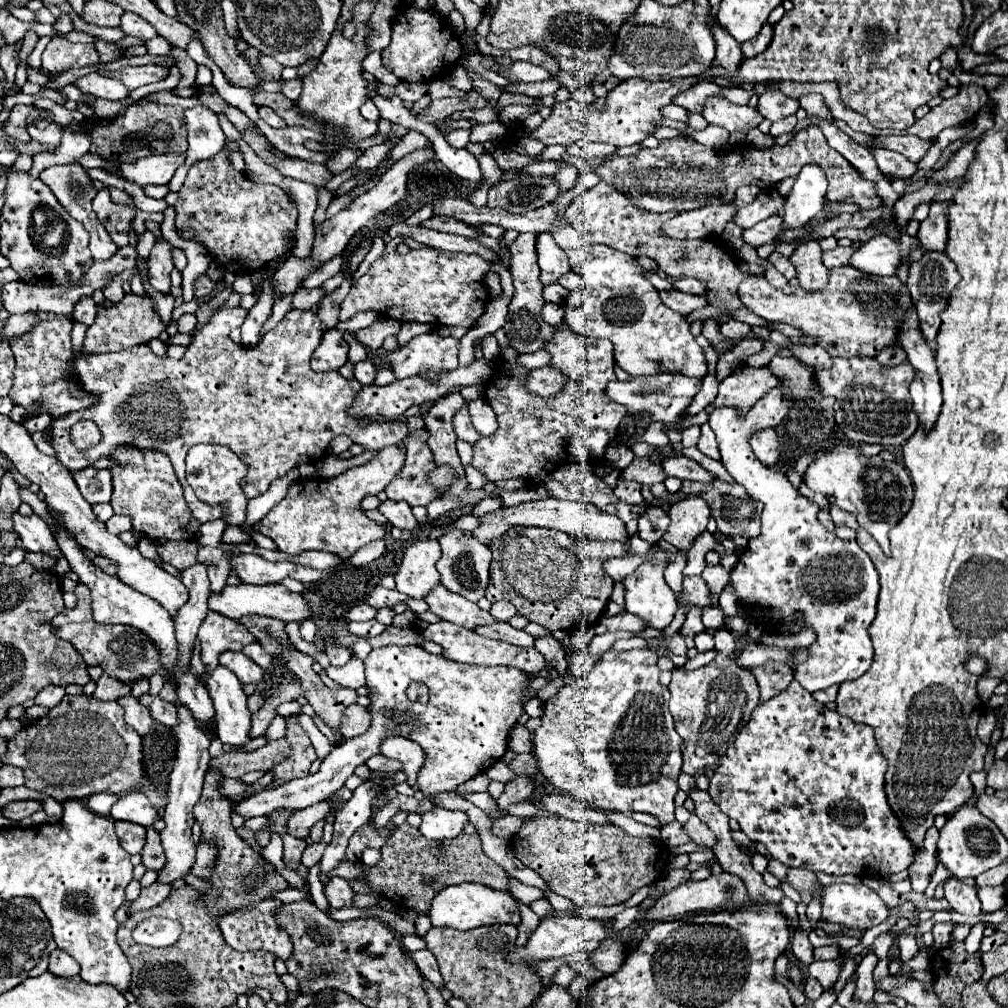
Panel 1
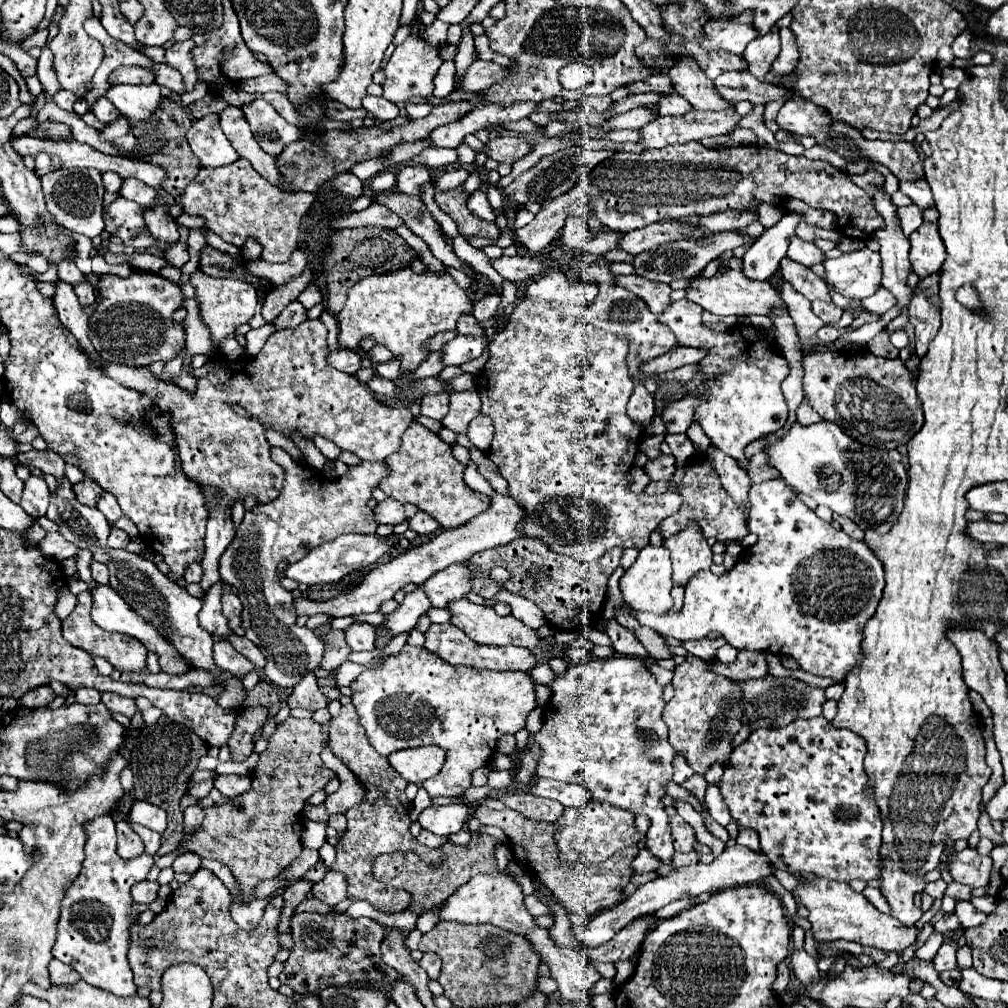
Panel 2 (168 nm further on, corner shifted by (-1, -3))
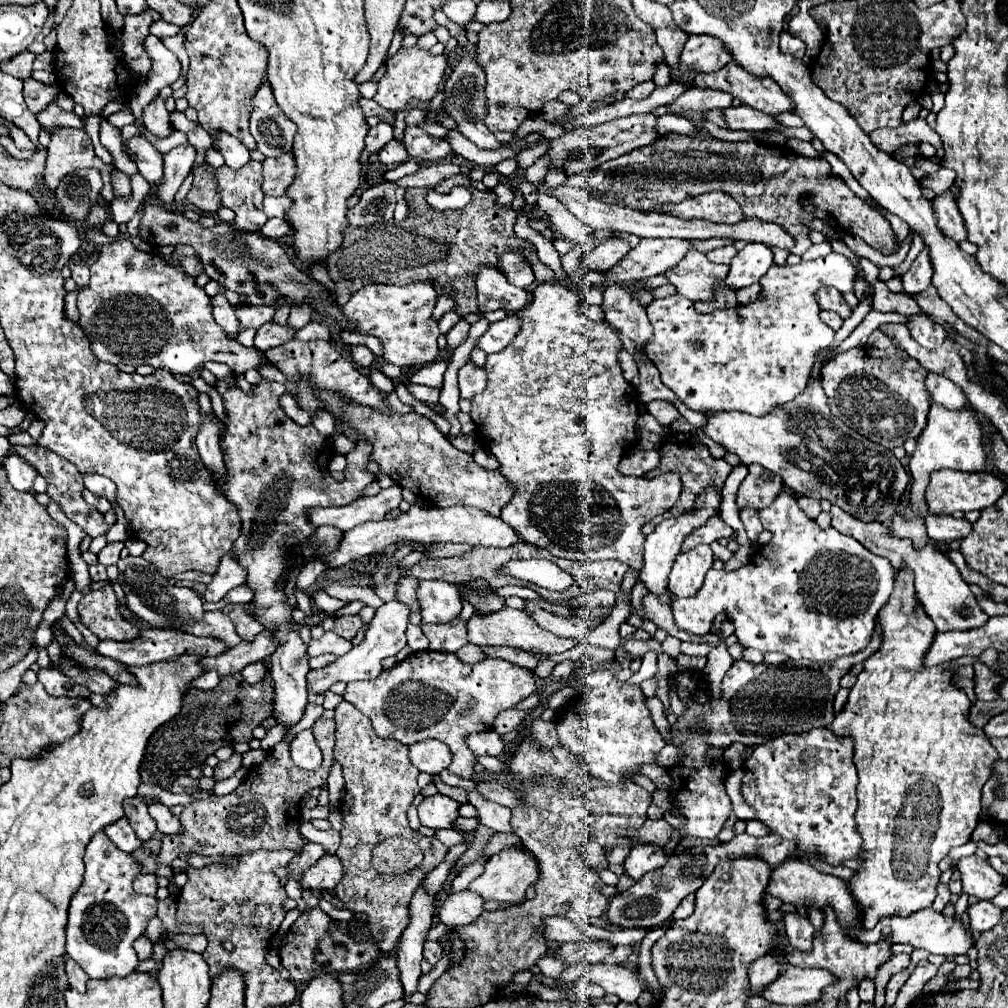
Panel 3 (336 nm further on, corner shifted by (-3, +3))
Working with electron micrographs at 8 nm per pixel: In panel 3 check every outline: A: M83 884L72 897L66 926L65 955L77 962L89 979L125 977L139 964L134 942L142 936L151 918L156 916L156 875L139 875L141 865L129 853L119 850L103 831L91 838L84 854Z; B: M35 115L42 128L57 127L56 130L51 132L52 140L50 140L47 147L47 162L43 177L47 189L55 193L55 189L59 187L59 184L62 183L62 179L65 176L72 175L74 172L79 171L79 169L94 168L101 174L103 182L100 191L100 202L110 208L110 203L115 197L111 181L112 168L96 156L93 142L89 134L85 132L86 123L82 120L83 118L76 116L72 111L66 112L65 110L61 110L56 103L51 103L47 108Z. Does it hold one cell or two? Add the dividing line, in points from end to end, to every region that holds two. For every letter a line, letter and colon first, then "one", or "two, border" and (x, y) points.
A: two, border (138, 874), (132, 880), (132, 888), (140, 894), (155, 897)
B: two, border (57, 128), (59, 126), (71, 126), (84, 129)

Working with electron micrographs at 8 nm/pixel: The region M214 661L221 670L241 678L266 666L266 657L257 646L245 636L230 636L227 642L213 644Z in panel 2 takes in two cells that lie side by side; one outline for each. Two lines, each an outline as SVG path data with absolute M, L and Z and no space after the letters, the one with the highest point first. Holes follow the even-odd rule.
M244 635L230 636L229 642L237 652L254 664L256 670L261 671L266 666L266 657L263 656L262 651Z
M214 641L213 655L217 666L232 674L232 677L242 679L246 674L256 670L254 664L237 652L229 641Z

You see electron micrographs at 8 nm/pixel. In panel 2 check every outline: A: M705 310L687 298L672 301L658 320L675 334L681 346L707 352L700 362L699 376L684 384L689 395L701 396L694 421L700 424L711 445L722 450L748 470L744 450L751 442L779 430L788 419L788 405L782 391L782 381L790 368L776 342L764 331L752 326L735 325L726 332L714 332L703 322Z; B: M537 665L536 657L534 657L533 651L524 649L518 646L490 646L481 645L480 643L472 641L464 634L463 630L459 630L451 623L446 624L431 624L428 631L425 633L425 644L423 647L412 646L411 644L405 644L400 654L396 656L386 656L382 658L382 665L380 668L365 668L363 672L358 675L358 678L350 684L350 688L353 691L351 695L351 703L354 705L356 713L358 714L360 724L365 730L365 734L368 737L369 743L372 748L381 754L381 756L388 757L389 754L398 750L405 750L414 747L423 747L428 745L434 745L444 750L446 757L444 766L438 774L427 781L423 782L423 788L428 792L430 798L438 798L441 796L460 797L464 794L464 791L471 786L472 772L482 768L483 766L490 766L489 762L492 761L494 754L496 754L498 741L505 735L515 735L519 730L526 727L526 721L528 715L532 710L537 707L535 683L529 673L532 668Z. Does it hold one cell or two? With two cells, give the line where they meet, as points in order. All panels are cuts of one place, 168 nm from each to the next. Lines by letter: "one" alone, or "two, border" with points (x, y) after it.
A: one
B: two, border (422, 647), (453, 665), (468, 665), (477, 669), (522, 670), (528, 673)

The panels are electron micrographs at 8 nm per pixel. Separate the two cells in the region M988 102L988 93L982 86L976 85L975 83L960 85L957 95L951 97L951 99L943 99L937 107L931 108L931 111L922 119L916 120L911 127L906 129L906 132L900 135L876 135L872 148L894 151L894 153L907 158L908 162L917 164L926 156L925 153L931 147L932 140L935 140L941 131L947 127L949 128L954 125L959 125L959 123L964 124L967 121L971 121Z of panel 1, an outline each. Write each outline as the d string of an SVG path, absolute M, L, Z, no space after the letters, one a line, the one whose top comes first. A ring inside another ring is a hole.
M975 83L960 85L957 95L943 99L922 119L916 120L906 132L923 140L935 140L945 128L974 119L988 102L988 93L982 86Z
M909 132L900 135L876 135L872 148L880 150L894 151L896 154L903 155L908 162L919 163L931 147L932 140L923 140L917 135L911 135Z

